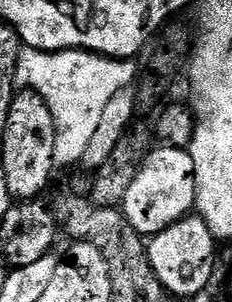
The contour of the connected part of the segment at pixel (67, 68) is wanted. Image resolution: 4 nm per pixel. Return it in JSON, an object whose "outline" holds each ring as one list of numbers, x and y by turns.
{"outline":[[22,49,17,65,17,85,39,92,57,121,57,144,62,163,81,162,99,128,99,120,115,92,133,86,137,70,132,61,106,58,89,50]]}

